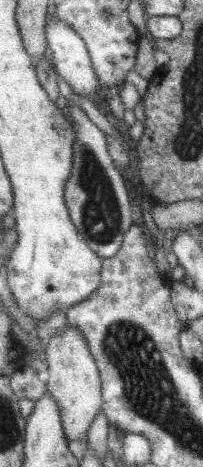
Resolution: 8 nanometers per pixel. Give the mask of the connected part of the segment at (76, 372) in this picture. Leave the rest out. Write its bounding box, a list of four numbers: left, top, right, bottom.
[41,324,102,442]

